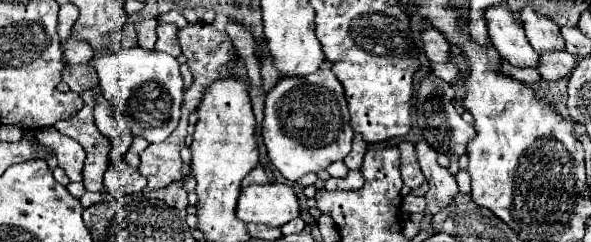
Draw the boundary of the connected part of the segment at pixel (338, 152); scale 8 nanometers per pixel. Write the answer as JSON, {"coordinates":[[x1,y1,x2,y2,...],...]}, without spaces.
{"coordinates":[[316,70,308,76,282,76,276,86,266,94,266,110,264,110,264,144,268,150,270,162,284,174,286,180,296,182,308,172,320,172,330,162,342,160,350,148,352,148,352,126,350,126,350,114,348,104,344,98,342,84,336,80,332,70]]}

